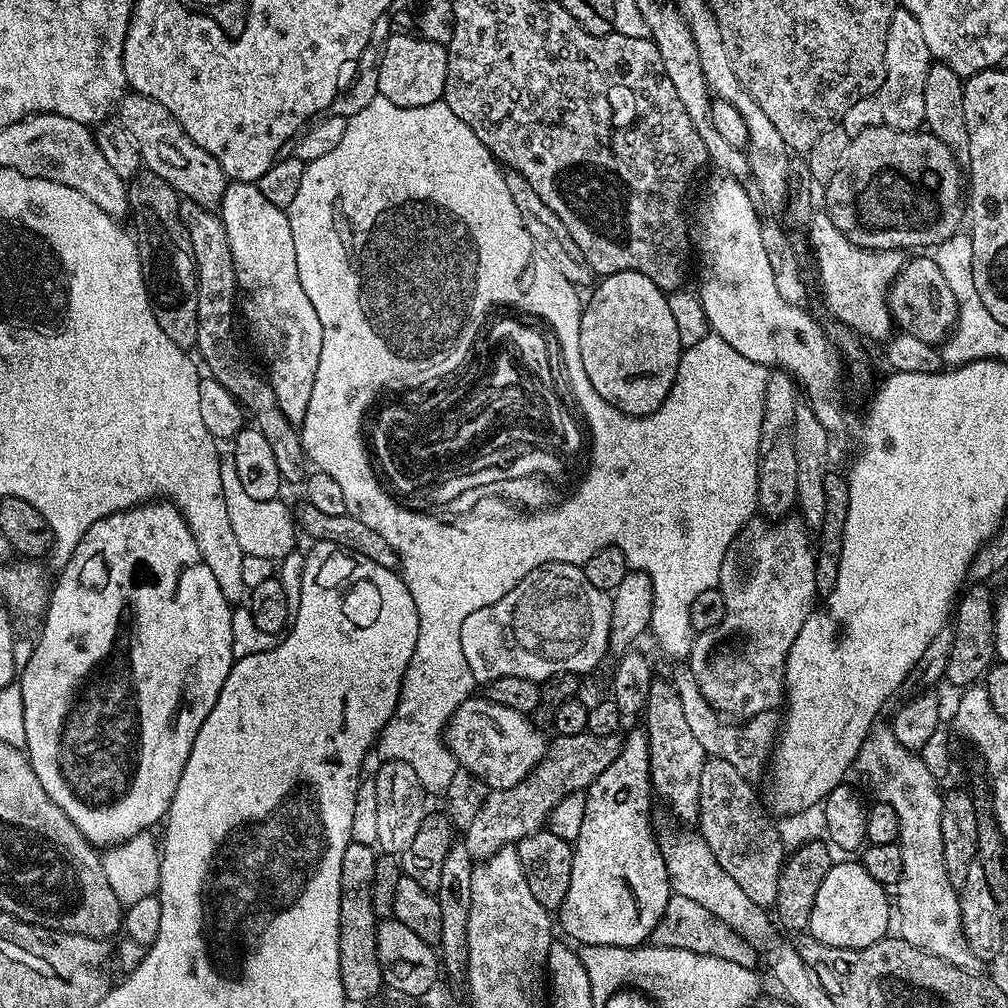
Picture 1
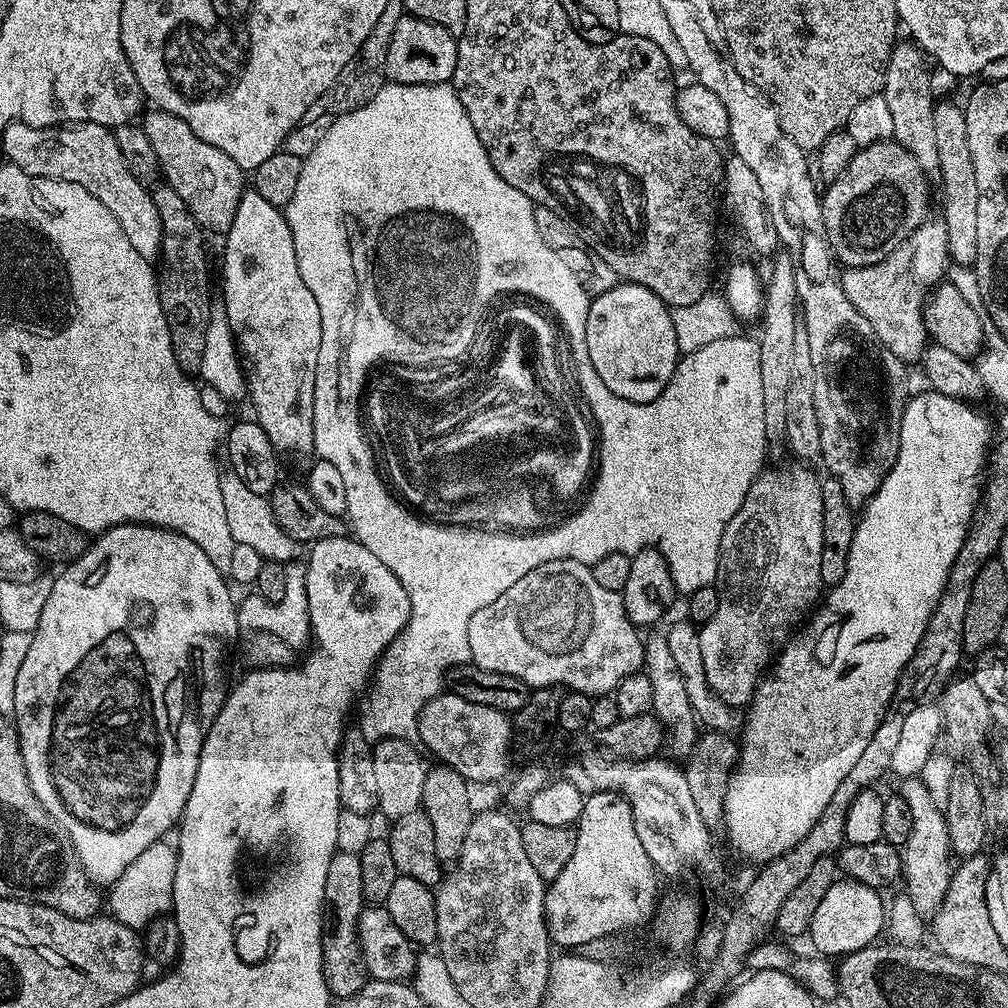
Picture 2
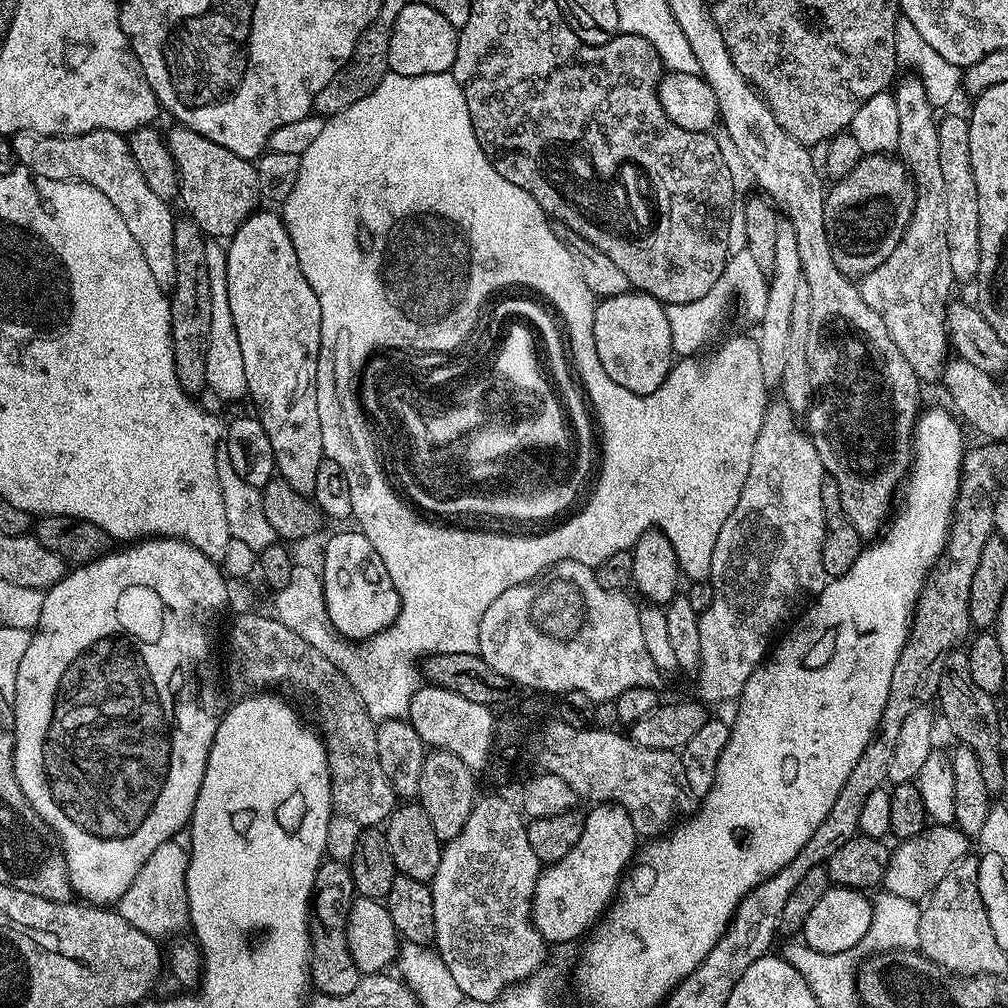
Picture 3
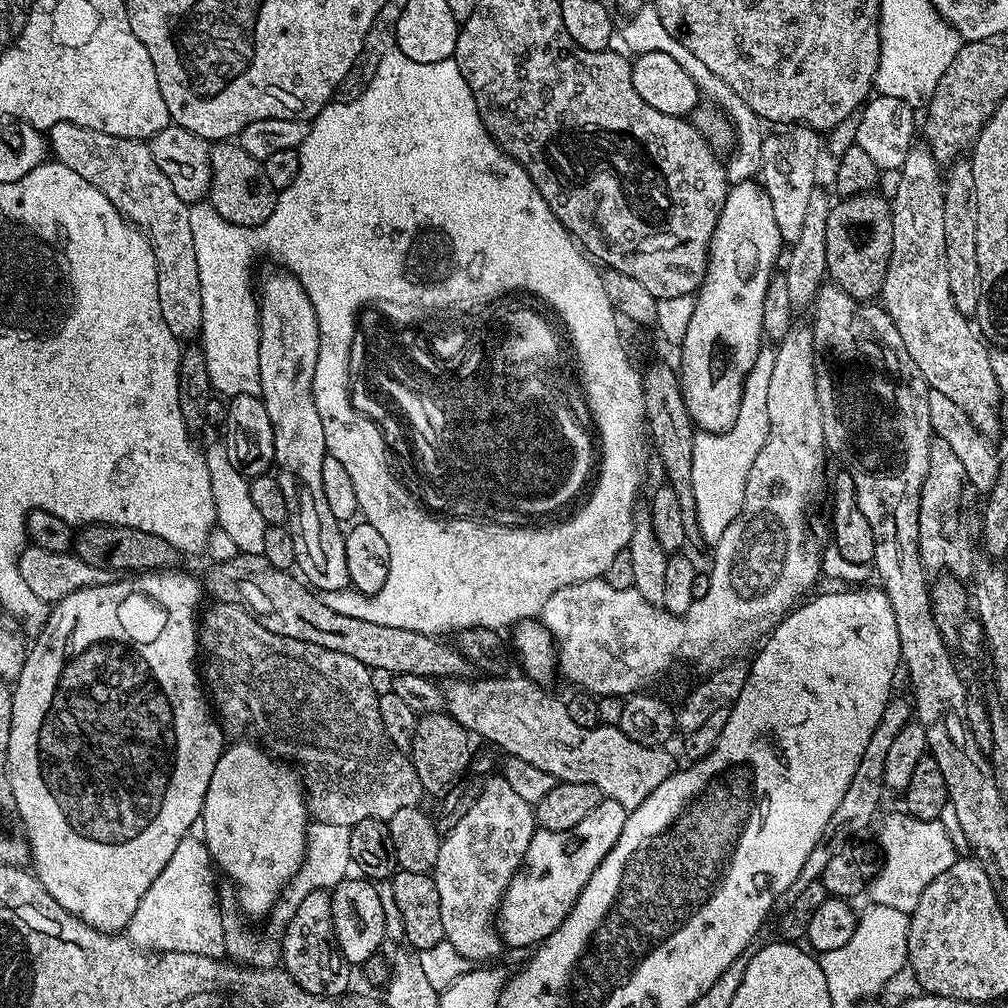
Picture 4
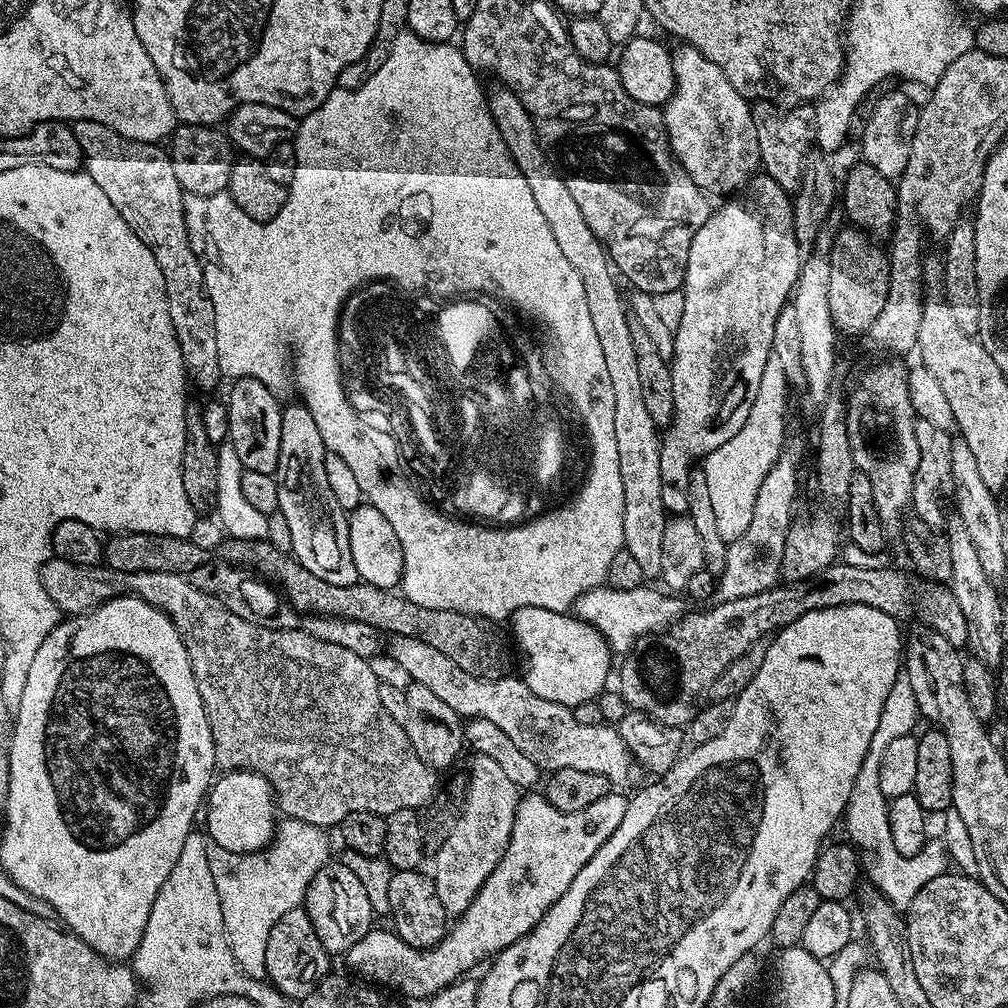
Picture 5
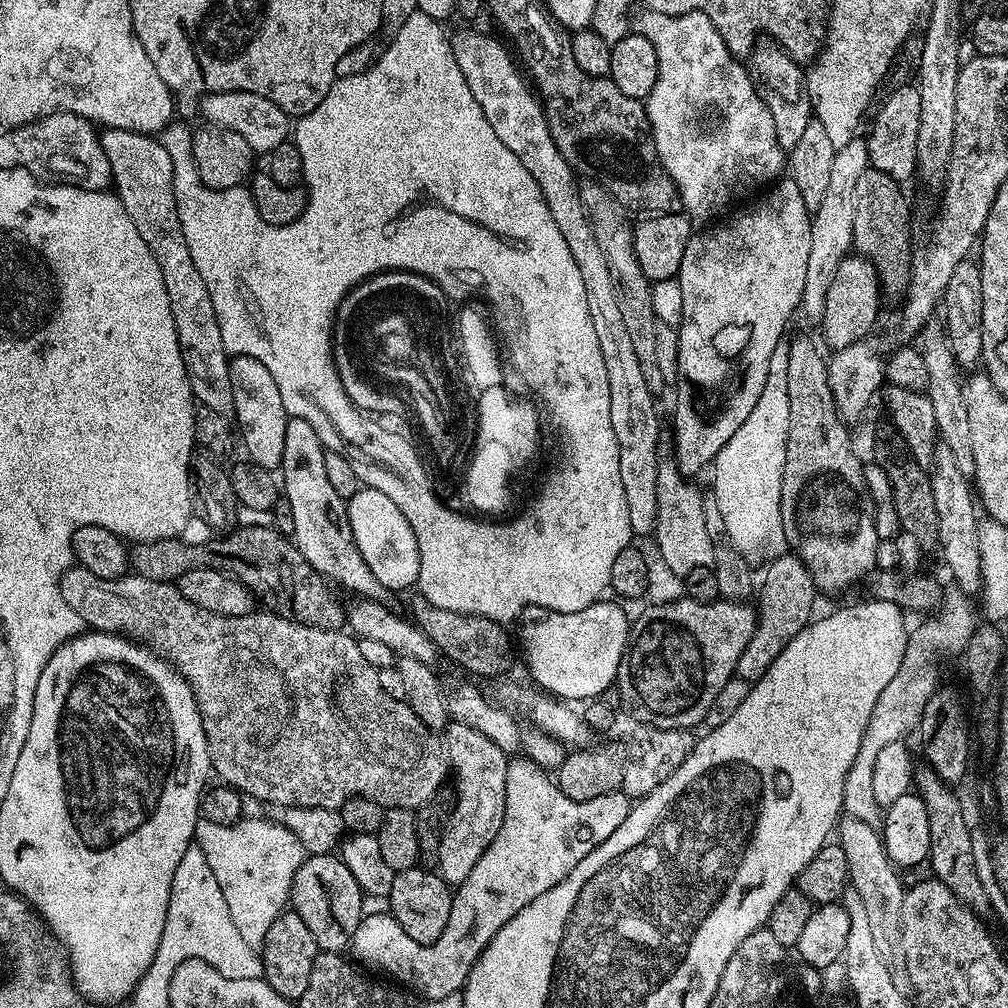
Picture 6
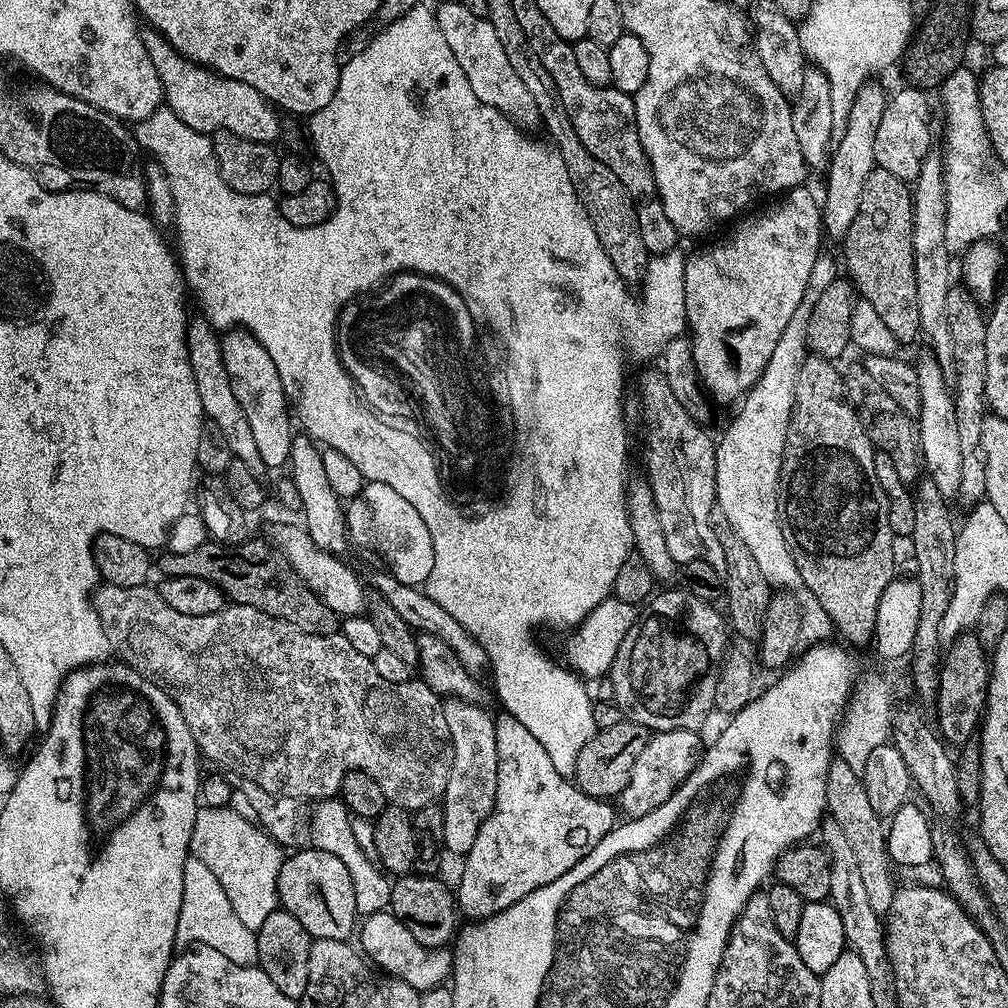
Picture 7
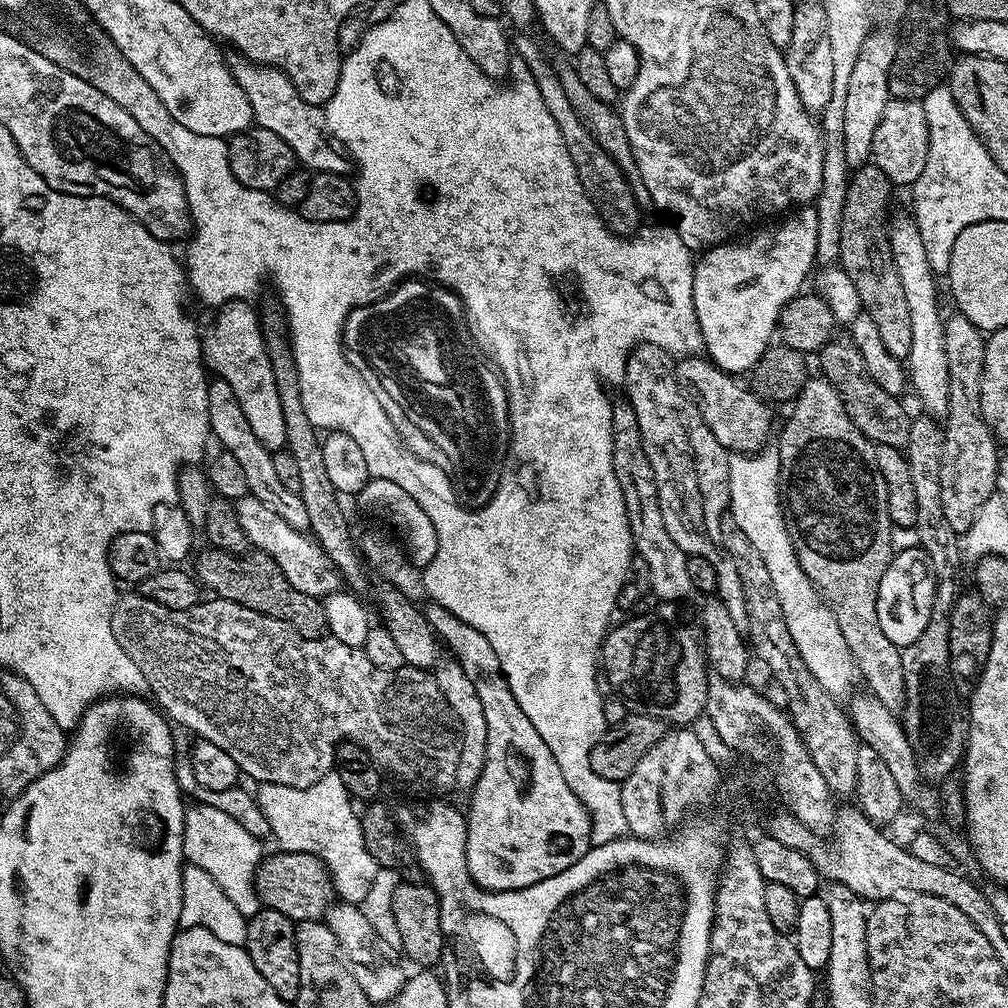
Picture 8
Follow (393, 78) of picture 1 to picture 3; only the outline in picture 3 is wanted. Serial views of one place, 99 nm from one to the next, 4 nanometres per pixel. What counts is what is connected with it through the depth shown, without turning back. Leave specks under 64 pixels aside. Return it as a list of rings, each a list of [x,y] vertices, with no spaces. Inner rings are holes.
[[[409,2],[402,6],[402,11],[392,27],[390,34],[390,54],[388,66],[392,72],[403,76],[417,76],[418,74],[438,74],[451,72],[456,57],[456,37],[458,30],[434,10],[423,2]]]

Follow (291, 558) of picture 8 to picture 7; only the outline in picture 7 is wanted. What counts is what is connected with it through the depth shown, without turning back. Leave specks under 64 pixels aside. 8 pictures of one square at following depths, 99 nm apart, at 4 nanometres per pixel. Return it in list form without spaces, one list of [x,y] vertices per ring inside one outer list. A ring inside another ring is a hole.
[[[299,523],[281,526],[278,547],[290,566],[294,566],[298,578],[302,578],[302,582],[306,582],[306,586],[310,586],[310,590],[314,590],[314,594],[318,594],[318,598],[322,598],[322,602],[326,602],[326,606],[330,606],[337,617],[359,616],[365,611],[366,595],[364,596],[364,588],[360,585],[355,570],[350,565],[343,564],[339,555],[318,547]]]

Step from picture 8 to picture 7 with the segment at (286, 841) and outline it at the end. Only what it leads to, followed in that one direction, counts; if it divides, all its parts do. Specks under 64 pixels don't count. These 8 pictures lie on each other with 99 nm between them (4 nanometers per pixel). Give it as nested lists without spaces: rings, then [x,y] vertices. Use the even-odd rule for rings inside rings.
[[[326,798],[315,808],[314,831],[311,833],[310,842],[315,848],[326,850],[334,857],[341,859],[345,863],[350,873],[351,881],[354,884],[355,910],[359,917],[366,917],[372,913],[385,911],[391,905],[392,887],[387,875],[379,870],[379,867],[370,859],[358,846],[352,828],[351,815],[341,799]]]

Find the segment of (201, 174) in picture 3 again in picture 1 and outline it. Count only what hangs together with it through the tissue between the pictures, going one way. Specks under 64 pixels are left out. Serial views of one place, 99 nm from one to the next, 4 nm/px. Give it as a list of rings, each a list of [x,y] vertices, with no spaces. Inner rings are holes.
[[[129,91],[120,99],[118,105],[118,123],[128,131],[130,138],[140,151],[143,167],[147,171],[158,174],[172,189],[185,200],[193,200],[194,203],[207,208],[215,209],[219,205],[222,194],[230,182],[222,166],[218,166],[218,158],[214,158],[202,146],[198,146],[182,130],[182,126],[154,98],[146,98],[140,92]]]

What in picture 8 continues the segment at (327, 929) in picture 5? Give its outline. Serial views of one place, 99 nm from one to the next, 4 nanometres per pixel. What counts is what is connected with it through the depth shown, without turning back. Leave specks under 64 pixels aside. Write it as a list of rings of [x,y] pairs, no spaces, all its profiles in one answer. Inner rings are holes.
[[[279,850],[265,855],[256,872],[256,893],[261,905],[286,914],[292,921],[324,920],[334,903],[331,874],[318,857]]]

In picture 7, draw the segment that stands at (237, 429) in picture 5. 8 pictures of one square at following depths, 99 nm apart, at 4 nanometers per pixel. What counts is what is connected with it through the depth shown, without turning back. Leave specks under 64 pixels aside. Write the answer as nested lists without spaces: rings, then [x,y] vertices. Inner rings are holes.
[[[243,330],[225,331],[220,336],[220,349],[222,362],[226,362],[230,386],[234,386],[234,398],[238,398],[239,404],[242,405],[246,422],[250,422],[250,434],[254,434],[258,458],[262,458],[265,469],[283,469],[292,449],[294,420],[290,415],[290,401],[284,393],[282,378],[278,376],[274,361],[270,359],[270,354],[266,354],[266,346],[262,346],[262,342],[258,342],[258,338],[251,332]]]

